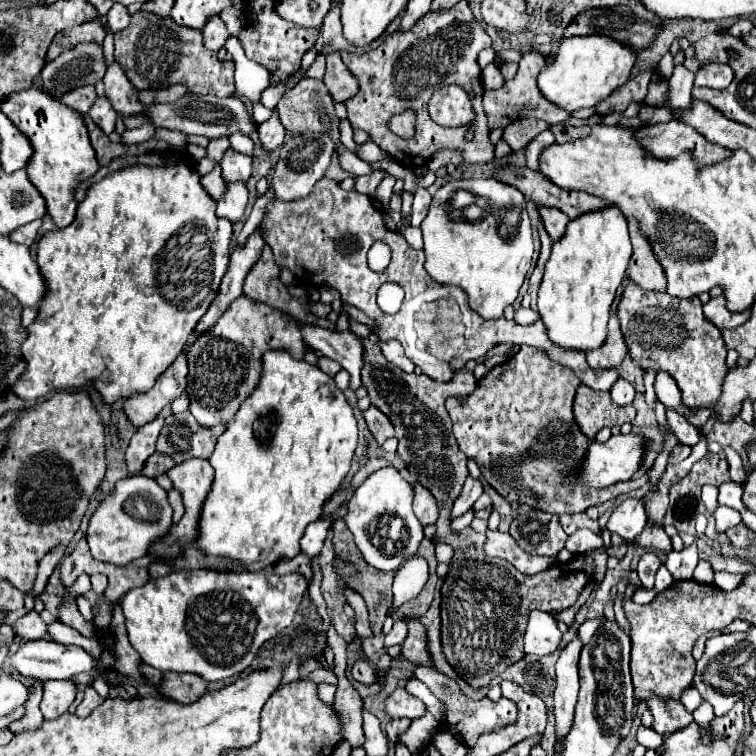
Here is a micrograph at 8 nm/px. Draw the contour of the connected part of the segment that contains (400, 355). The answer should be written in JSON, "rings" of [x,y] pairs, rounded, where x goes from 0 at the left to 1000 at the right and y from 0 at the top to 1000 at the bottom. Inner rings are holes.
{"rings":[[[529,451],[503,454],[503,462],[505,462],[508,472],[511,472],[516,480],[526,483],[532,491],[537,491],[537,493],[545,493],[545,491],[548,491],[548,483],[545,483],[545,478],[540,478],[540,472],[534,470],[534,459],[529,456]]]}

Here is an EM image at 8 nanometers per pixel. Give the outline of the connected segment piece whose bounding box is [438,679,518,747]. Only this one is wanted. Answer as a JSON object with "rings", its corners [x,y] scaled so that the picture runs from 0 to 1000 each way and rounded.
{"rings":[[[598,898],[598,903],[593,906],[595,909],[595,919],[585,919],[579,922],[585,930],[587,930],[587,938],[590,938],[590,951],[587,951],[587,964],[593,970],[598,970],[601,975],[606,975],[614,985],[630,985],[632,975],[638,970],[648,970],[648,967],[656,967],[656,964],[667,964],[667,959],[677,959],[683,954],[683,946],[685,946],[685,938],[683,938],[683,930],[680,927],[672,927],[672,925],[661,925],[661,927],[648,927],[648,925],[635,925],[635,927],[624,927],[622,922],[616,922],[608,911],[608,906]]]}

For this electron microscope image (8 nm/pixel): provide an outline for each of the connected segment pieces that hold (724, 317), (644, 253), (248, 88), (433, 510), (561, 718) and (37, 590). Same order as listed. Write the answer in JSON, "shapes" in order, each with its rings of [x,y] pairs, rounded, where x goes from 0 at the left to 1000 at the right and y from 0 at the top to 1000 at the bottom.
{"shapes":[[[[947,393],[931,403],[931,417],[944,430],[950,430],[950,435],[971,435],[989,425],[992,409],[989,409],[989,414],[963,414],[963,409],[958,403],[958,393]]],[[[831,290],[831,303],[833,303],[833,316],[836,316],[839,335],[836,335],[836,343],[833,343],[828,364],[836,372],[841,372],[849,382],[857,382],[857,385],[881,385],[878,358],[868,348],[857,316],[847,308],[847,303],[844,303],[844,298],[841,298],[839,290]]],[[[313,48],[303,49],[299,65],[302,65],[302,70],[307,70],[307,75],[312,81],[312,97],[310,97],[312,123],[317,128],[325,128],[333,136],[333,152],[339,155],[341,163],[349,163],[357,155],[357,144],[352,144],[344,136],[344,128],[347,128],[349,118],[354,118],[354,112],[357,112],[354,91],[323,73],[323,65]]],[[[548,639],[548,679],[550,684],[558,689],[558,694],[569,694],[569,692],[577,692],[579,687],[579,665],[574,660],[574,655],[558,644],[556,639]]],[[[767,840],[741,861],[735,877],[735,914],[733,914],[733,946],[735,946],[735,975],[743,978],[757,956],[762,919],[765,919],[765,872],[770,848]]],[[[77,721],[74,726],[69,726],[69,729],[61,731],[61,737],[58,737],[58,739],[53,742],[53,747],[50,747],[50,763],[48,763],[42,787],[53,787],[53,784],[58,782],[58,774],[61,774],[63,763],[69,761],[71,750],[74,750],[77,742],[85,737],[85,731],[87,731],[87,724],[85,724],[85,721]]]]}

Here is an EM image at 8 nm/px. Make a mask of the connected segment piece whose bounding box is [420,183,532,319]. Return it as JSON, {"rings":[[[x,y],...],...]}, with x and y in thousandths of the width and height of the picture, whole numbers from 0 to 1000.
{"rings":[[[595,242],[577,253],[569,279],[556,298],[561,308],[561,335],[563,335],[561,353],[566,356],[574,372],[585,377],[611,380],[622,396],[622,406],[638,422],[659,422],[667,417],[667,409],[683,398],[704,345],[704,306],[693,276],[690,255],[685,255],[683,261],[683,276],[688,276],[688,295],[685,308],[677,316],[664,316],[659,311],[661,279],[646,279],[646,284],[632,295],[598,292],[590,279],[593,266],[595,266]]]}

